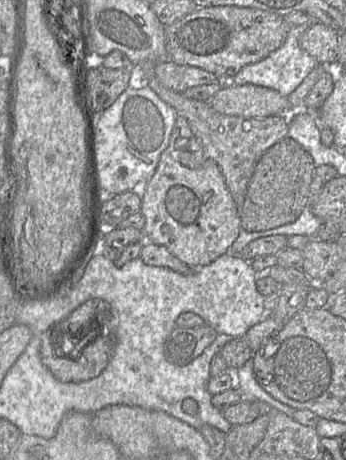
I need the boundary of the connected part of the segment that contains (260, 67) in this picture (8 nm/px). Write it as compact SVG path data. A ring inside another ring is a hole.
M300 24L292 26L281 47L262 60L242 67L230 80L229 84L254 84L274 89L281 95L287 97L300 85L311 70L318 65L316 59L304 51L299 44L299 37L310 25L311 24Z

